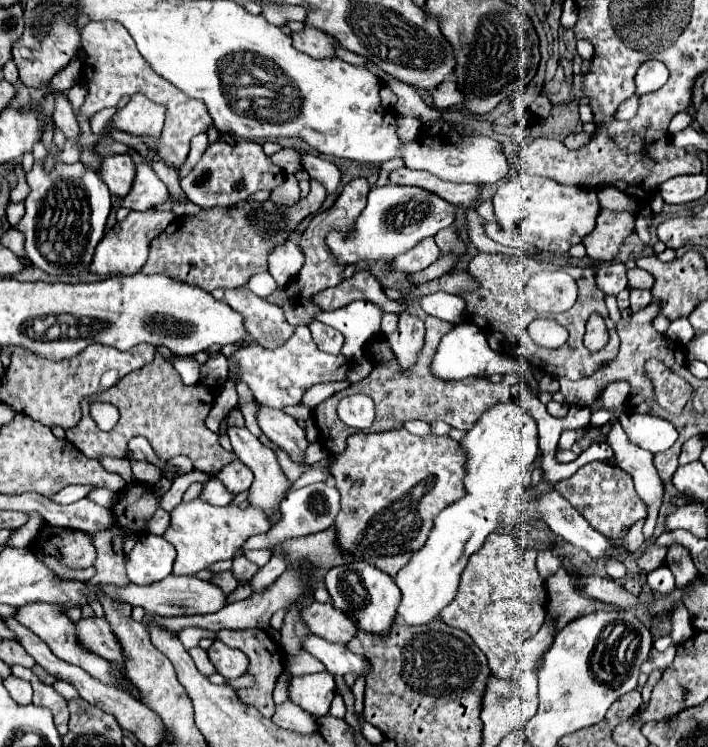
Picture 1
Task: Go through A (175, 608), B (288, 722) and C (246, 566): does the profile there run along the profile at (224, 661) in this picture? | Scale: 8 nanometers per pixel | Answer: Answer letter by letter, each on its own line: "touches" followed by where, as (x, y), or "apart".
A: apart
B: apart
C: apart

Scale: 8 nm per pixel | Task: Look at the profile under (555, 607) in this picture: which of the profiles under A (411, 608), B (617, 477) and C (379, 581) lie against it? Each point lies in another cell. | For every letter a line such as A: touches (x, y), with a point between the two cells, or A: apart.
A: apart
B: apart
C: apart

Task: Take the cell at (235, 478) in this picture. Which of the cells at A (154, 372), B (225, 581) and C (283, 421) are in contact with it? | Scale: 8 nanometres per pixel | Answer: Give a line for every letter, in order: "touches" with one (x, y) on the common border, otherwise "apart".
A: touches (224, 466)
B: apart
C: apart

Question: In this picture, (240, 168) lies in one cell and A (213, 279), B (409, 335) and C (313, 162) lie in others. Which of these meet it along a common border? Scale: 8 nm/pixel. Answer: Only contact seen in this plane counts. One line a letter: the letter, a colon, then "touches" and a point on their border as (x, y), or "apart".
A: touches (225, 206)
B: apart
C: apart

